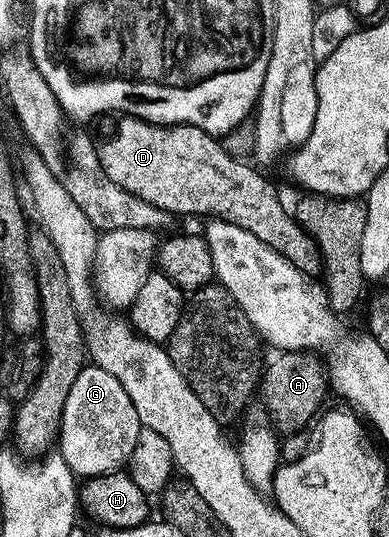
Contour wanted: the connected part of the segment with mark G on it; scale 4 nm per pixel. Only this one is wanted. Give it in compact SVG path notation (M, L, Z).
M94 364L84 365L65 398L57 448L79 478L120 471L131 459L142 424L121 382Z

